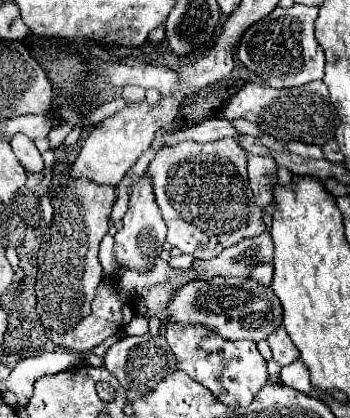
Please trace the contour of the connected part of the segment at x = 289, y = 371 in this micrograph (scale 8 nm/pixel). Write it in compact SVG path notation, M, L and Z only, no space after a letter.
M300 360L288 364L282 368L280 372L280 382L300 390L302 394L312 394L312 386L310 386L310 376L308 376L308 368L304 368L304 364Z

